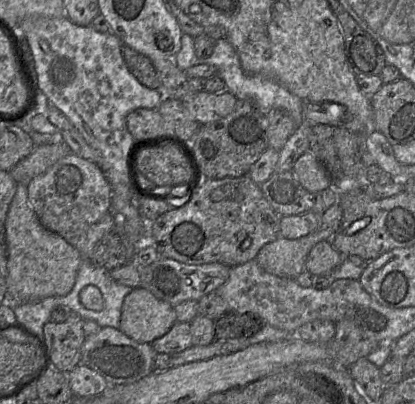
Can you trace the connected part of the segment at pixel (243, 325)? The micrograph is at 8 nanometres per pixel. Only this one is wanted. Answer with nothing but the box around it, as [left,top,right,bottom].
[214,312,263,341]

